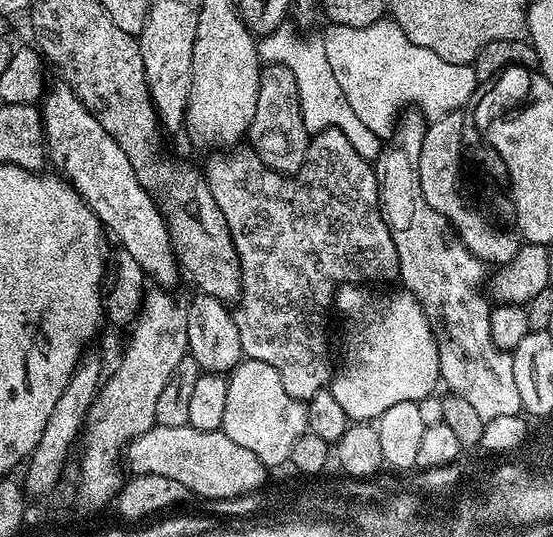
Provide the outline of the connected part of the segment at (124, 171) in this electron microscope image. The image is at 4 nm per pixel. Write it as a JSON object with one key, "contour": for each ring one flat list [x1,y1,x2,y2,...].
{"contour":[[58,82,54,89,50,88,45,93,40,104,40,111,49,163,63,168,63,170,58,170,65,173,70,183,78,189,84,202,92,210,92,214,96,214,102,221,103,229,109,230,112,236,112,231,114,231,115,238,122,243,119,244,121,251,132,254,132,258,136,258,136,262,140,262,143,272,155,280,153,282,155,285,169,285,169,280,180,272,178,258,174,255,174,247,166,229,166,220,162,216,162,209,158,207,153,196,144,190,144,186,140,186,138,172,132,166,132,162,128,162,128,154,124,154,124,150,120,150,120,146,116,146,116,138,112,138,112,134,108,134,108,130,104,130,104,126,100,126,100,122,96,122,96,118,92,118,92,114,84,106,84,102,80,102,80,98,76,98,76,94,64,82]]}

